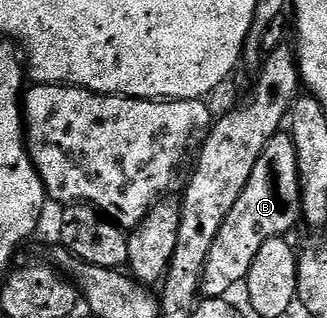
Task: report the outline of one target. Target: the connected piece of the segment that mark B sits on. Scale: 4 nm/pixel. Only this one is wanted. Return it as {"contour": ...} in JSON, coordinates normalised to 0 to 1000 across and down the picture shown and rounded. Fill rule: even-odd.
{"contour":[[[859,418],[801,469],[801,494],[789,494],[789,519],[777,519],[777,544],[765,544],[740,619],[728,619],[716,657],[703,657],[703,682],[679,695],[679,720],[667,720],[654,770],[642,770],[642,808],[630,808],[630,846],[612,887],[615,931],[679,940],[700,925],[694,915],[731,906],[765,858],[765,833],[777,833],[789,783],[801,783],[813,758],[878,742],[878,726],[899,723],[920,689],[911,494],[890,421]]]}

